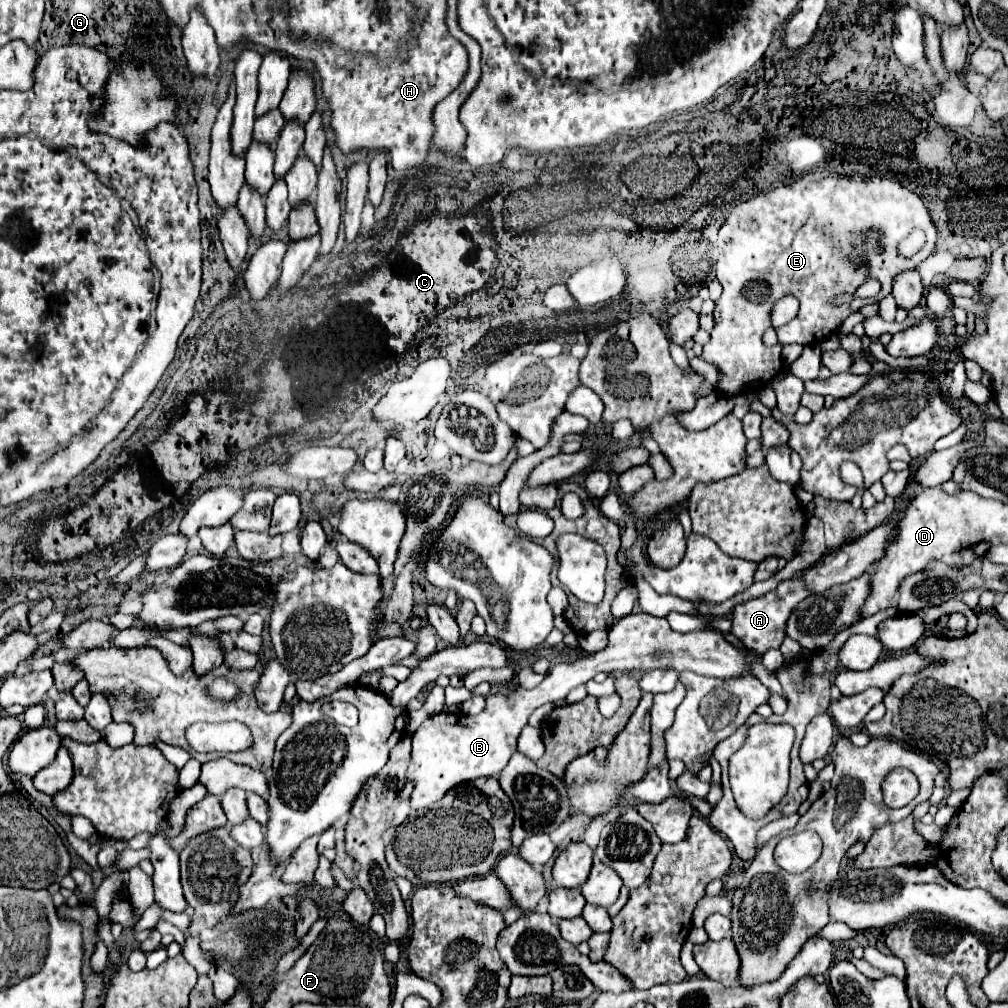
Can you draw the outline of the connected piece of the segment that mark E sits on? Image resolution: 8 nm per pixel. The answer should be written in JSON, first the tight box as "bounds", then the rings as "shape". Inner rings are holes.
{"bounds":[702,172,936,396],"shape":[[[814,172],[790,186],[780,186],[768,194],[760,194],[738,204],[720,228],[718,246],[720,260],[716,264],[716,278],[724,290],[720,300],[716,300],[714,330],[710,332],[710,342],[702,350],[702,358],[718,368],[718,390],[726,396],[738,396],[760,390],[762,386],[768,386],[774,376],[778,376],[782,368],[780,352],[786,344],[820,344],[826,336],[834,334],[834,330],[838,332],[840,324],[852,312],[858,312],[866,304],[880,302],[892,290],[892,278],[898,272],[916,268],[918,262],[926,260],[934,252],[936,228],[920,196],[894,180]],[[866,262],[872,262],[872,268],[878,272],[878,280],[882,284],[880,294],[874,298],[854,298],[850,304],[832,304],[832,298],[838,294],[856,292],[856,288],[864,282],[862,268],[870,270]],[[788,294],[800,300],[800,312],[794,320],[776,328],[778,342],[768,348],[764,346],[762,336],[770,328],[772,304]]]}

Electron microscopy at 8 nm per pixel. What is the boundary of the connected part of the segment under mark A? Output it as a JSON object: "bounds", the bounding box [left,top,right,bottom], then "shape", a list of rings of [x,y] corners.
{"bounds":[732,578,810,656],"shape":[[[792,578],[792,580],[780,582],[776,590],[756,598],[756,600],[748,600],[748,602],[744,602],[744,604],[734,608],[732,634],[736,634],[746,644],[746,648],[754,650],[760,656],[764,656],[772,648],[780,648],[780,644],[782,644],[784,636],[786,636],[784,634],[784,622],[788,620],[788,614],[808,594],[810,592],[804,590],[804,582],[800,582],[800,578]]]}

